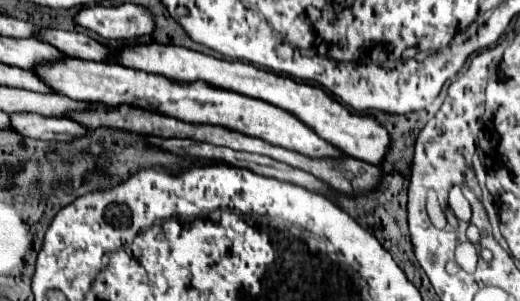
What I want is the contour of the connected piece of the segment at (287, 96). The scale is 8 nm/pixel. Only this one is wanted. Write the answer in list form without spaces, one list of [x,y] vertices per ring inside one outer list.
[[[156,42],[118,48],[110,62],[122,64],[126,68],[152,72],[152,74],[162,74],[170,80],[182,80],[182,82],[204,80],[212,86],[232,90],[238,94],[246,94],[250,98],[258,98],[268,104],[280,106],[282,110],[288,110],[294,116],[298,116],[302,122],[306,122],[310,128],[314,128],[320,138],[332,142],[334,146],[344,150],[348,156],[374,164],[374,166],[384,162],[384,154],[388,154],[388,146],[392,146],[390,134],[384,130],[384,126],[380,122],[376,122],[374,116],[352,114],[340,102],[330,98],[322,88],[296,82],[288,76],[278,76],[278,74],[260,70],[252,64],[218,60],[218,58],[212,58],[212,56],[206,56],[206,54],[200,54],[200,52],[194,52],[188,48],[180,48],[180,46],[172,46],[172,44],[156,44]]]

